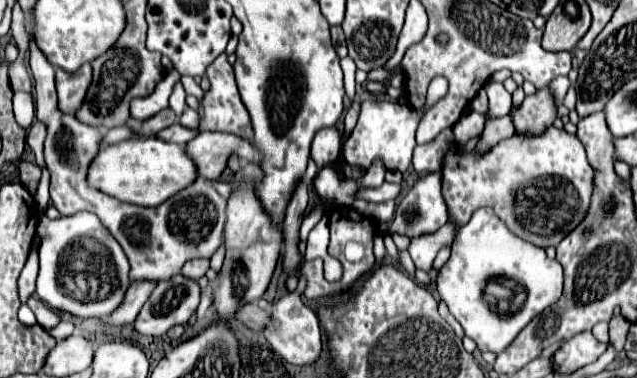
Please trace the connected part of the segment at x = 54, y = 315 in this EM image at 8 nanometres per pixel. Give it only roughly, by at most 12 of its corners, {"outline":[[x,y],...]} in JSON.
{"outline":[[30,296],[26,304],[42,328],[50,330],[60,322],[60,314]]}

